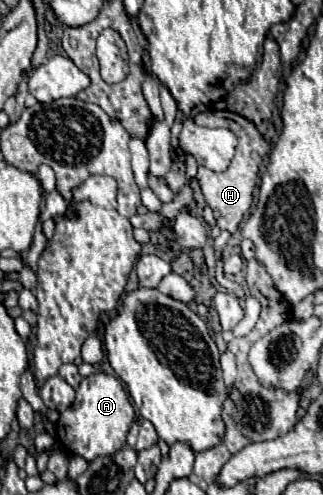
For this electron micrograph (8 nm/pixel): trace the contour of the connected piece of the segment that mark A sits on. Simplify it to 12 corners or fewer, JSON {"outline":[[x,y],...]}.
{"outline":[[111,374],[81,380],[57,442],[91,462],[125,446],[135,410]]}

